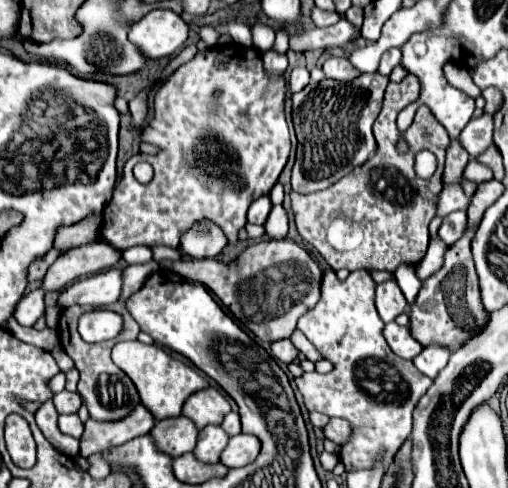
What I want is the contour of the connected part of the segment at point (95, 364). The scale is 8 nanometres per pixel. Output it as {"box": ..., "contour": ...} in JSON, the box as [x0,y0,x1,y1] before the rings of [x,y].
{"box":[58,306,140,420],"contour":[[[70,306],[70,308],[62,310],[58,328],[68,328],[68,332],[60,334],[60,344],[64,346],[66,354],[74,360],[74,364],[80,372],[78,392],[84,398],[84,402],[90,410],[90,416],[94,420],[120,420],[120,418],[128,416],[136,404],[140,404],[138,392],[136,392],[132,380],[110,358],[110,350],[118,340],[100,342],[100,344],[86,344],[80,338],[78,330],[76,330],[76,324],[78,324],[78,318],[82,316],[82,312],[84,312],[84,306]]]}

